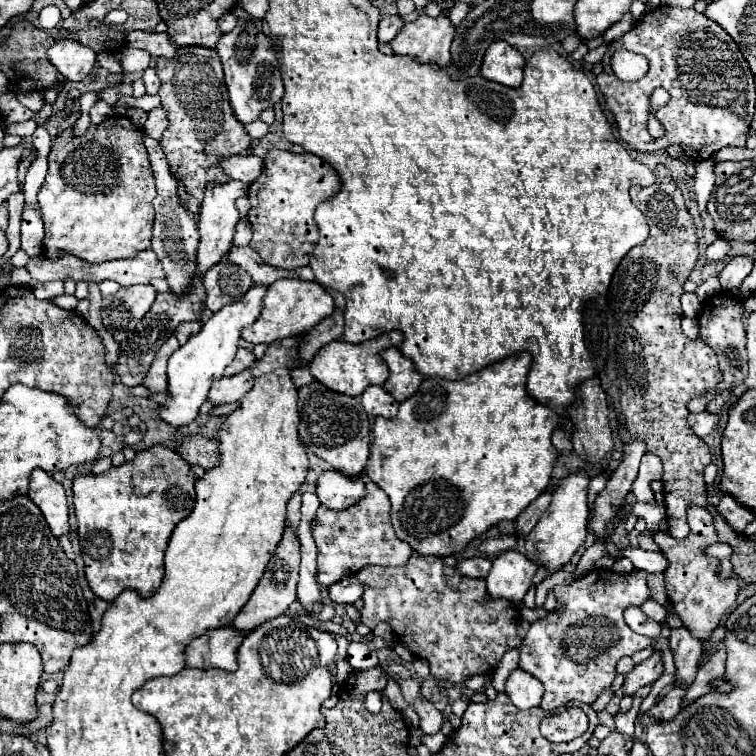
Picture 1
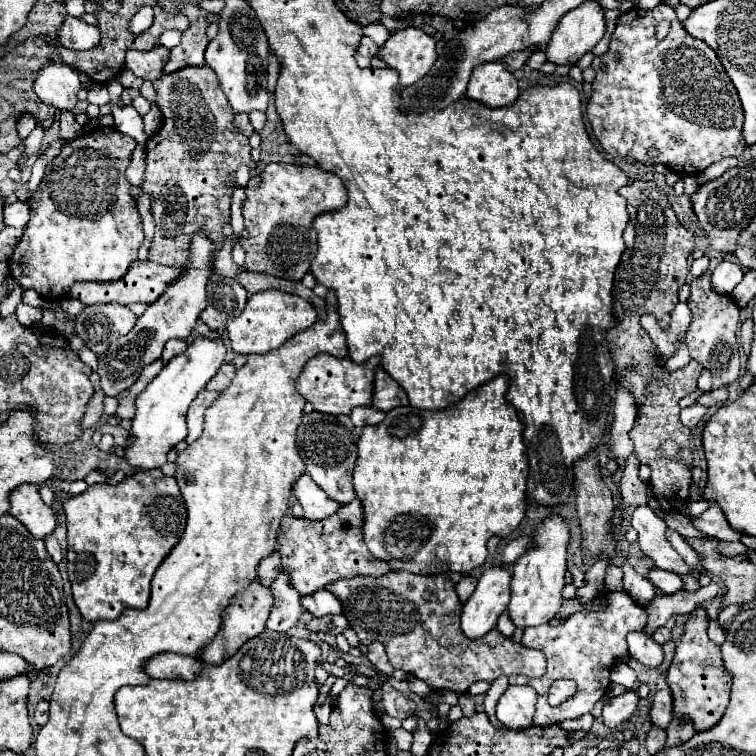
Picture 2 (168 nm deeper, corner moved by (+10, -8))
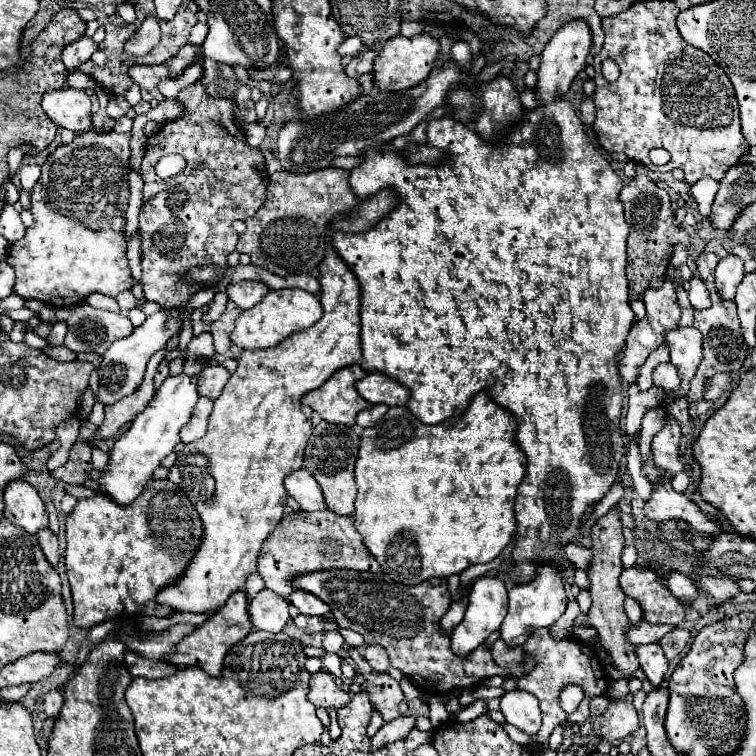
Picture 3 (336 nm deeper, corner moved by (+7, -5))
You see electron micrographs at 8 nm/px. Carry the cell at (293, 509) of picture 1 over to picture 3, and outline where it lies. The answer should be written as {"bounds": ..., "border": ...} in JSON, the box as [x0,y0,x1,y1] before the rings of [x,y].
{"bounds":[243,511,381,601],"border":[[[297,511],[291,517],[285,515],[275,527],[275,531],[263,541],[259,553],[259,573],[249,575],[243,591],[247,591],[249,601],[257,595],[257,591],[265,587],[281,597],[289,597],[291,591],[297,591],[297,587],[291,583],[295,575],[305,575],[307,571],[325,571],[325,569],[355,569],[355,571],[381,573],[379,563],[361,543],[361,535],[355,529],[353,515],[335,515],[333,511],[315,511],[315,513]]]}

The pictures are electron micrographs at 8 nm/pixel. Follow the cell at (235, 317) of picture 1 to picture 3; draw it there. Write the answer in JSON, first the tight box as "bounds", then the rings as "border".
{"bounds":[99,375,199,503],"border":[[[169,375],[161,387],[155,391],[147,407],[135,415],[131,427],[115,441],[115,447],[109,457],[109,465],[105,467],[103,475],[99,477],[101,491],[113,497],[117,503],[131,503],[147,485],[153,471],[161,465],[161,461],[175,449],[181,441],[179,431],[189,421],[191,411],[199,399],[197,383],[199,375]]]}

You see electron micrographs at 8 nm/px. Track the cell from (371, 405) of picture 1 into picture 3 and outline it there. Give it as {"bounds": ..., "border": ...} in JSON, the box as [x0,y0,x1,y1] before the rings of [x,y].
{"bounds":[357,405,387,427],"border":[[[373,405],[371,409],[365,409],[365,411],[361,411],[359,415],[357,415],[357,425],[361,425],[361,427],[371,427],[371,425],[375,425],[385,413],[387,413],[387,405]]]}

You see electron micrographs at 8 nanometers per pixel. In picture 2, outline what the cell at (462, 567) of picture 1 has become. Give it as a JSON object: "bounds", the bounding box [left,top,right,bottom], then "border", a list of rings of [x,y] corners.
{"bounds":[456,576,476,604],"border":[[[462,576],[460,578],[460,582],[456,584],[456,594],[458,594],[458,598],[460,598],[460,602],[464,604],[468,598],[470,598],[470,594],[474,592],[474,588],[476,588],[476,578],[474,576]]]}

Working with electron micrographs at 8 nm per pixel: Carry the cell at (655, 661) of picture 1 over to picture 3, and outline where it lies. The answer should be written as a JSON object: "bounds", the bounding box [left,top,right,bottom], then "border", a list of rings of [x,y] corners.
{"bounds":[601,701,639,741],"border":[[[611,701],[607,711],[601,715],[601,737],[607,741],[623,739],[639,727],[639,717],[629,701]]]}

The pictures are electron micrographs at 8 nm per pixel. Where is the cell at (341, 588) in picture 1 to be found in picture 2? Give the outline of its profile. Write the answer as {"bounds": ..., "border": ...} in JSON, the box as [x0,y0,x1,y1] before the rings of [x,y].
{"bounds":[300,590,340,618],"border":[[[318,590],[314,594],[302,596],[300,604],[316,618],[326,614],[340,614],[340,600],[334,594],[326,594],[326,590]]]}

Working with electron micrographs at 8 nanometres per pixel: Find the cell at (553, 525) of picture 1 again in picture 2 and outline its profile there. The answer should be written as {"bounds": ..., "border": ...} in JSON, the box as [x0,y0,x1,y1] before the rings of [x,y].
{"bounds":[508,516,570,628],"border":[[[560,516],[546,518],[538,530],[534,532],[534,548],[528,550],[524,556],[518,558],[512,570],[512,598],[508,604],[508,616],[516,628],[540,626],[550,622],[560,606],[562,606],[562,588],[564,588],[564,574],[566,574],[566,548],[568,548],[570,532],[566,520]]]}

